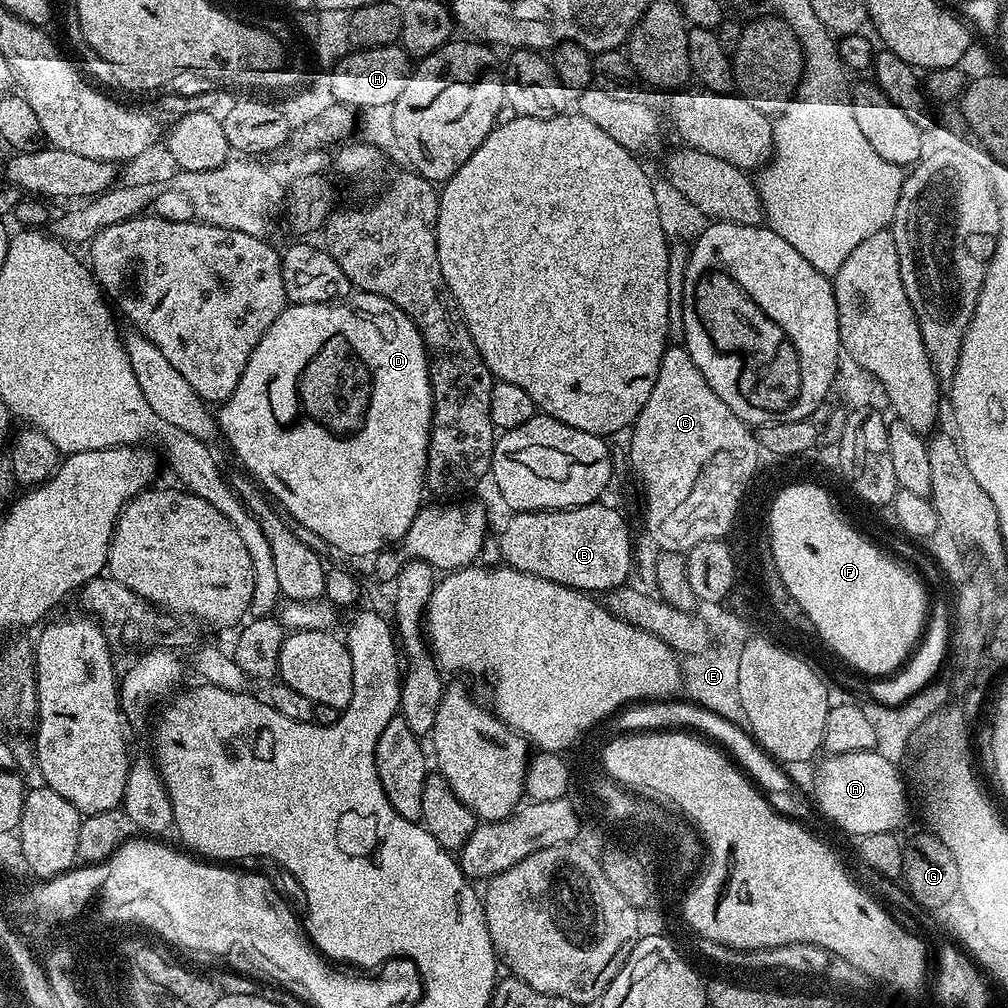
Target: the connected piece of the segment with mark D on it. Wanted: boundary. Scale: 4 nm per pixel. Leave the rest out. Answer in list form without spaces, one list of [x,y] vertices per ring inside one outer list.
[[[360,292],[351,297],[350,303],[289,303],[282,310],[282,314],[274,318],[270,330],[262,334],[258,346],[254,346],[254,354],[250,354],[250,362],[246,370],[242,370],[242,378],[234,394],[219,405],[218,423],[223,439],[228,439],[233,454],[244,463],[243,471],[283,511],[298,518],[298,522],[302,522],[306,530],[314,530],[314,534],[318,534],[318,538],[325,540],[337,553],[372,558],[377,552],[400,544],[421,510],[423,496],[426,496],[424,472],[428,468],[428,443],[432,433],[432,379],[428,373],[428,361],[428,350],[414,322],[402,310],[398,310],[394,302],[386,298]]]

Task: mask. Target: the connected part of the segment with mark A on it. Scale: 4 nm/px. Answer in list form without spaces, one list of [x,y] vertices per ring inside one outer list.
[[[880,750],[871,752],[851,752],[850,754],[828,754],[825,760],[815,765],[816,781],[813,784],[811,795],[816,796],[816,804],[820,812],[828,820],[833,820],[844,832],[849,832],[852,838],[866,834],[882,834],[896,832],[904,824],[908,816],[908,792],[904,789],[904,780],[900,772],[880,753]]]

